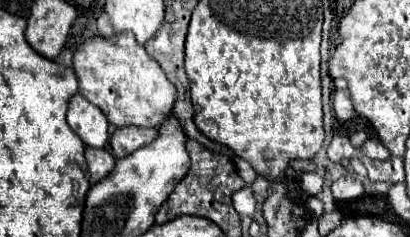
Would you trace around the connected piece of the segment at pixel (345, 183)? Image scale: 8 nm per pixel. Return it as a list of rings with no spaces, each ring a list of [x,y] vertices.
[[[345,175],[337,181],[331,183],[331,191],[333,191],[333,197],[337,201],[353,201],[353,199],[359,199],[363,197],[365,189],[363,189],[363,183],[351,175]]]

